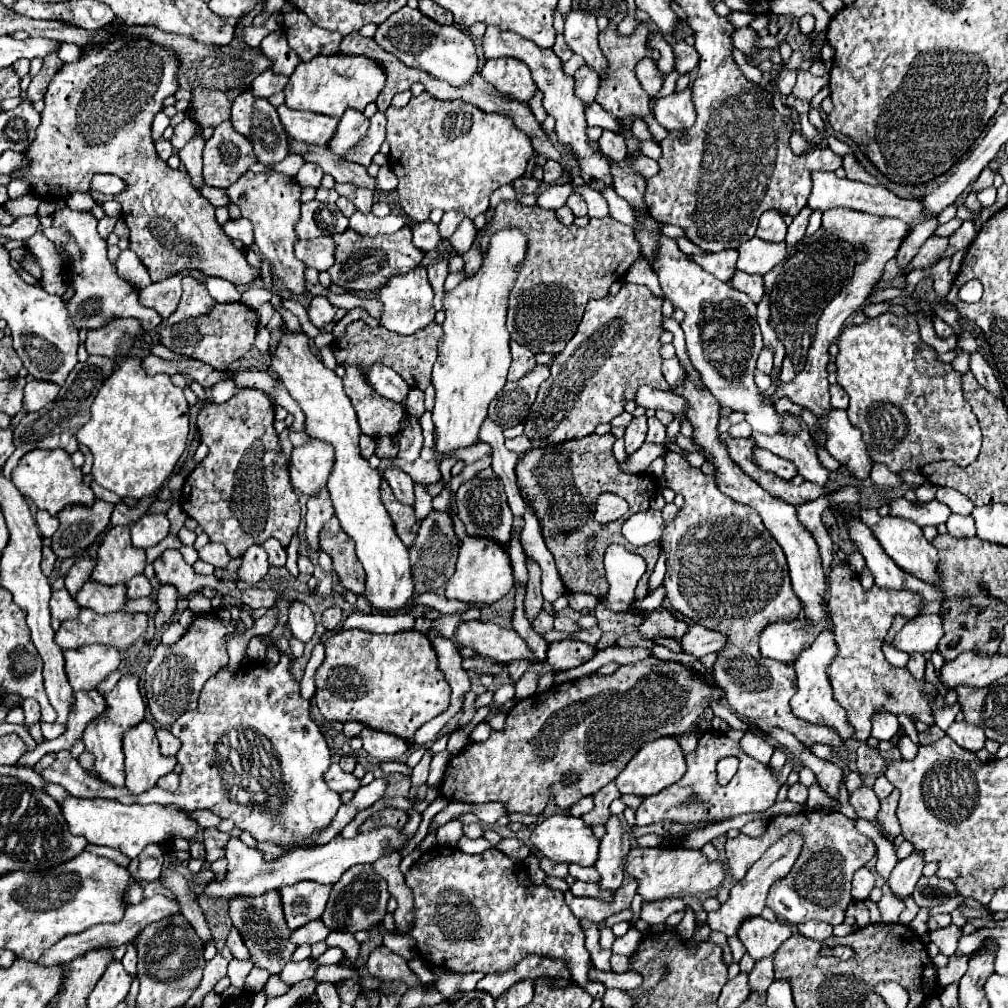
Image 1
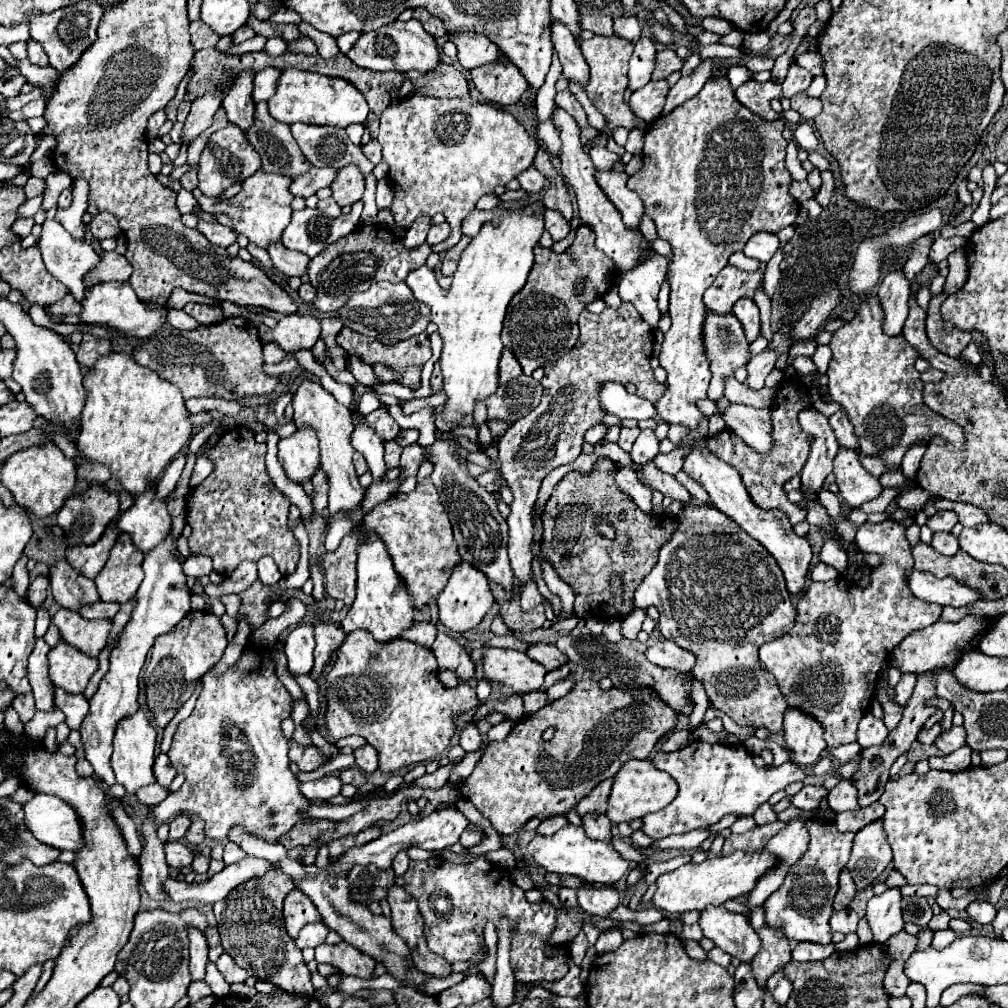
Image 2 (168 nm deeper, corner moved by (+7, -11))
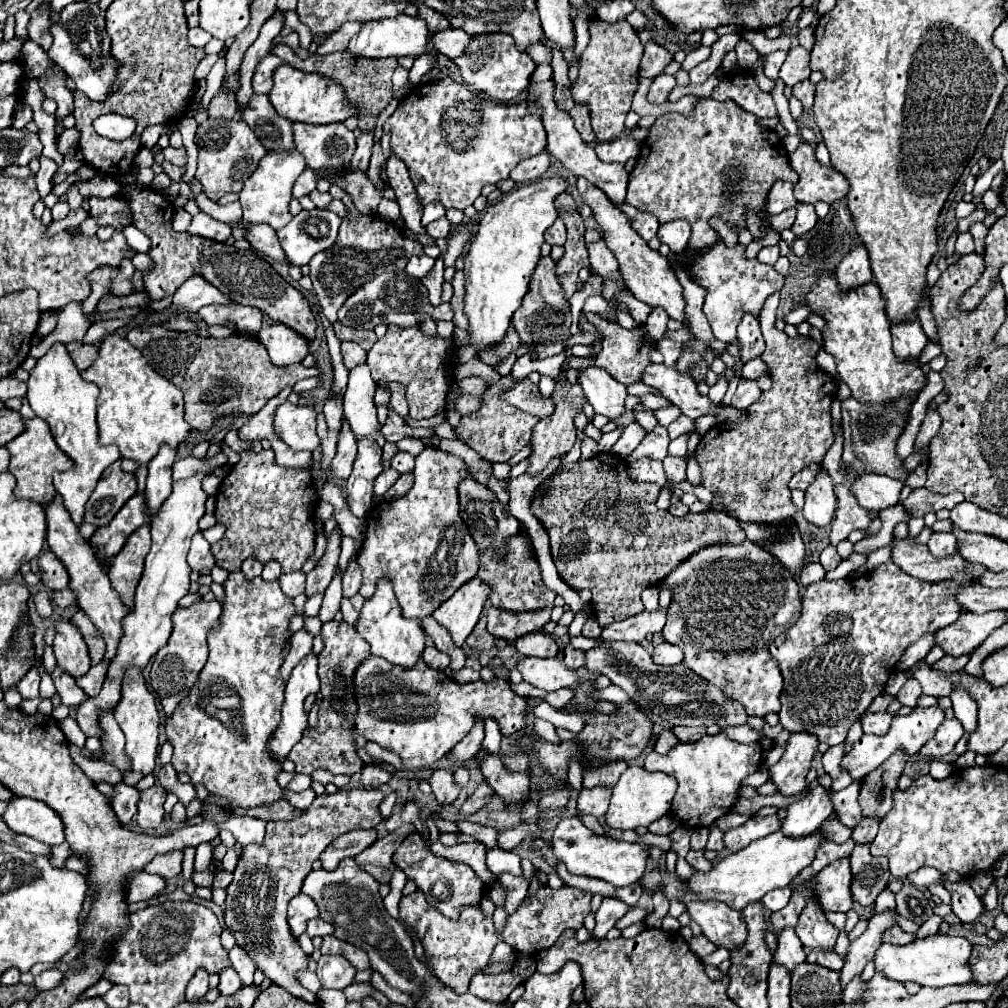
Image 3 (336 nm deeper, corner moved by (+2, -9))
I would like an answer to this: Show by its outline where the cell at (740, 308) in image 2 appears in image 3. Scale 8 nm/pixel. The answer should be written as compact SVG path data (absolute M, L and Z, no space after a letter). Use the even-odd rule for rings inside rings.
M745 314L745 318L741 320L739 328L737 328L737 340L741 342L739 350L741 350L741 360L753 360L757 356L763 354L765 350L765 342L759 330L759 320L753 318L753 314Z

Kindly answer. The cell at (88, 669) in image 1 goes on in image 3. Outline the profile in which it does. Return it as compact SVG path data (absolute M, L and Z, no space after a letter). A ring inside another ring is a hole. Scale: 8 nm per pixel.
M59 620L55 624L55 630L57 634L53 642L53 652L57 658L57 666L73 678L85 676L91 668L91 658L81 632L69 620Z

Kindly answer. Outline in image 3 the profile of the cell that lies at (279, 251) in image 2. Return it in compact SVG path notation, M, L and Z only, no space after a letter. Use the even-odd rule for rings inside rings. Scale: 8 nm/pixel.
M241 222L243 228L247 228L247 240L251 242L251 246L257 250L257 252L263 252L265 256L271 256L275 262L283 264L287 262L285 258L285 252L281 250L281 244L277 242L277 232L271 228L271 226L265 226L265 224L259 224L259 226L247 226L245 222Z

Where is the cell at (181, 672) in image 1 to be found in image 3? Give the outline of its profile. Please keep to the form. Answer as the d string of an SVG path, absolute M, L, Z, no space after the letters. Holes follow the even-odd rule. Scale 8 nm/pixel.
M217 600L197 602L189 608L179 608L173 614L173 632L169 642L155 654L151 664L151 686L157 692L165 714L169 716L181 698L189 694L193 682L197 682L197 674L207 662L207 634L217 626L221 616L221 606Z

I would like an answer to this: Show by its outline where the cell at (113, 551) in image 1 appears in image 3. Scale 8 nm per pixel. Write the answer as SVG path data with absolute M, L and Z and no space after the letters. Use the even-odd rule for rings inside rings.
M149 526L137 528L121 548L117 556L111 558L109 566L109 580L115 592L119 594L121 602L127 608L133 608L133 594L139 584L141 572L143 572L143 560L151 548L151 534Z

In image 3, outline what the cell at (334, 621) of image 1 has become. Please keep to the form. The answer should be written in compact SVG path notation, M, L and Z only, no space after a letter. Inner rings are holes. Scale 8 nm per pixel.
M325 622L321 630L323 650L319 654L319 680L321 680L321 708L319 722L315 728L305 730L301 742L293 746L289 752L289 760L295 762L295 770L299 774L313 774L315 770L329 770L331 774L353 776L363 768L363 760L357 756L357 746L351 736L353 720L355 720L355 696L353 696L353 672L357 664L369 656L369 644L357 634L351 624L345 622Z

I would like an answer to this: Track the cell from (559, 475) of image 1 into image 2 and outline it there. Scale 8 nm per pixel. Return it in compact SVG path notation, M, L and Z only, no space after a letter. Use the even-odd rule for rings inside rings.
M598 460L590 474L568 472L552 490L552 498L542 512L544 540L542 556L554 566L558 576L576 592L586 594L592 614L606 614L608 620L624 618L630 614L634 590L644 576L656 566L660 548L672 538L678 524L656 524L656 518L648 518L634 500L624 494L616 480L616 464L612 460ZM598 514L606 514L616 538L610 544L602 544L600 532L594 526ZM572 540L572 542L570 542ZM570 542L570 544L566 544ZM618 576L622 580L622 596L610 596L610 580ZM612 610L612 612L610 612Z

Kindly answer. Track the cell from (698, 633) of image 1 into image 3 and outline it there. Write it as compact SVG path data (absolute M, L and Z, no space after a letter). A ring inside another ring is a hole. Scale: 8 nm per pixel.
M661 642L653 650L653 662L663 664L663 666L673 666L673 664L683 664L683 654L679 646L673 646L669 642Z

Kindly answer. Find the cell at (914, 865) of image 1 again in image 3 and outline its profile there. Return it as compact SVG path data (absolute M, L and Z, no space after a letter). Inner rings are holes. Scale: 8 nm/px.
M885 910L881 914L873 914L869 918L869 926L867 930L849 946L849 954L847 954L847 962L841 968L841 984L843 988L847 986L847 982L861 974L865 964L875 956L875 950L881 946L881 938L883 932L891 926L897 924L897 910Z

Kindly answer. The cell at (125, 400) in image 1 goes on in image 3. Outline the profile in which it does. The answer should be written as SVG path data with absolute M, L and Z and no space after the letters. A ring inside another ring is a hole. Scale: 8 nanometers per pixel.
M111 334L99 344L99 358L81 372L81 378L99 386L97 398L97 426L99 444L119 446L121 458L129 458L137 464L149 464L159 452L161 444L179 448L191 434L189 422L185 422L185 406L181 388L167 378L161 378L143 354L133 348L125 338Z

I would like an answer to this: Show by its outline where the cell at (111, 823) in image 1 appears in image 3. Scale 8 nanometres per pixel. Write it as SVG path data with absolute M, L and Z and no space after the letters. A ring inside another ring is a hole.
M15 798L3 814L7 826L49 846L65 842L65 826L53 808L35 798Z

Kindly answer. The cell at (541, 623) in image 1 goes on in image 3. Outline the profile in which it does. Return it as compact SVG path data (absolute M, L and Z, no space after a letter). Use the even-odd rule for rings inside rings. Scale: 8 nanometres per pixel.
M521 534L513 536L507 542L507 554L505 558L497 558L493 554L493 550L487 550L481 554L481 566L477 576L489 584L491 594L489 594L489 602L499 608L499 610L507 610L507 612L535 612L535 610L545 610L545 608L553 608L553 600L555 600L555 592L549 590L543 580L541 580L541 570L537 560L531 556L531 550L525 546L525 540Z

